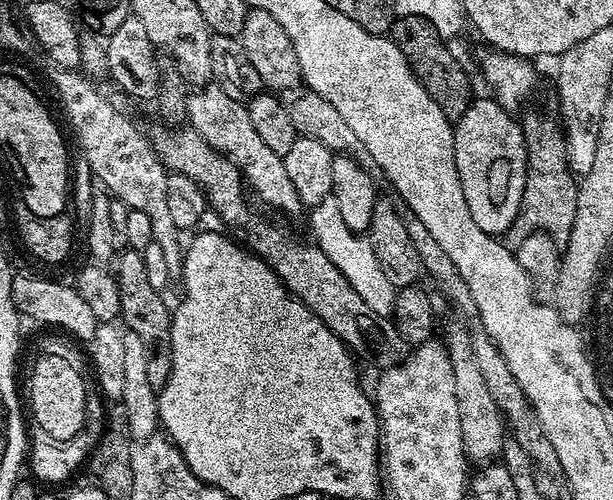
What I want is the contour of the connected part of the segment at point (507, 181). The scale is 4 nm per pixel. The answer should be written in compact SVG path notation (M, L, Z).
M487 98L487 100L475 99L468 106L468 110L464 110L464 114L454 124L454 157L456 158L456 170L460 174L460 186L464 190L464 202L468 202L468 211L472 213L472 222L476 222L476 226L480 226L480 230L484 230L484 234L498 238L503 234L509 233L515 227L518 220L518 211L520 210L520 202L524 198L524 182L526 181L526 139L522 133L521 123L515 119L511 113L505 110L498 104L497 100Z

